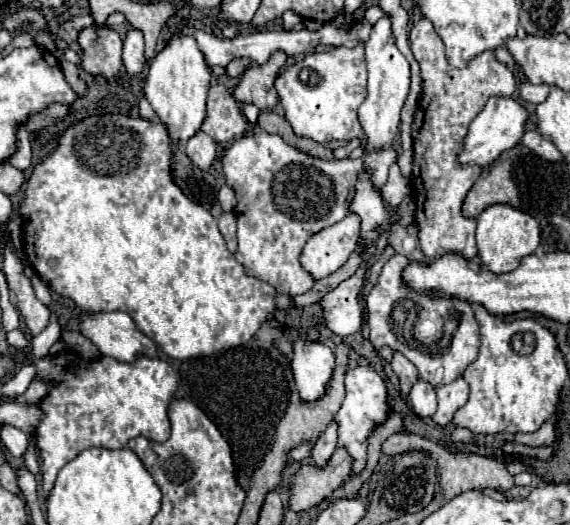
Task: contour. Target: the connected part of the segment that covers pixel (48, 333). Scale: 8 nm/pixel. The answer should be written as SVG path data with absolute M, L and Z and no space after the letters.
M56 313L50 315L50 325L32 339L32 349L34 349L34 357L42 357L42 353L48 353L50 347L60 339L60 323Z

